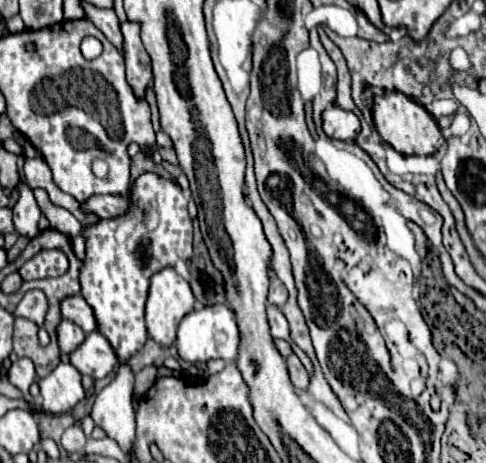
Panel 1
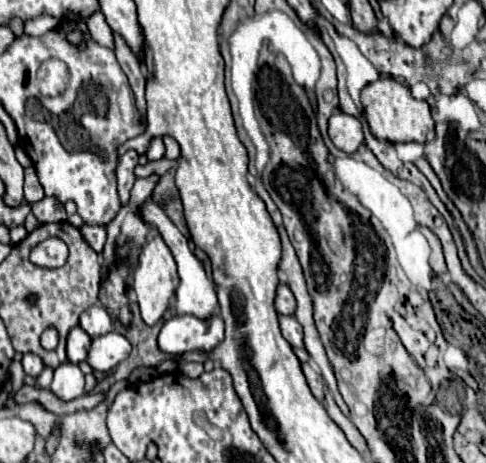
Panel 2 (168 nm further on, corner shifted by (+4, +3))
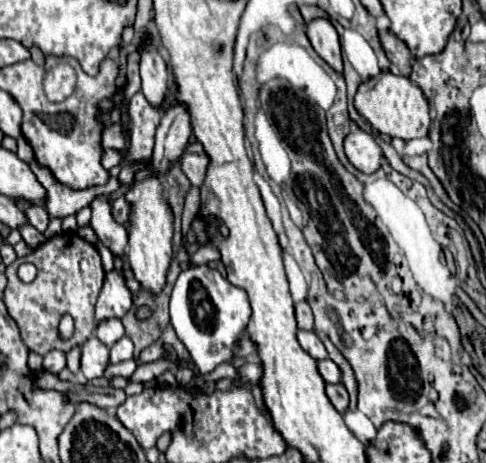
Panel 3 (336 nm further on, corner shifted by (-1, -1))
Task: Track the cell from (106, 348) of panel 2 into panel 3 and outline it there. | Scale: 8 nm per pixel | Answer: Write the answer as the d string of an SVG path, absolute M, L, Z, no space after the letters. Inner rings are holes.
M124 336L116 344L110 346L110 364L132 360L132 354L134 354L134 344L128 336Z

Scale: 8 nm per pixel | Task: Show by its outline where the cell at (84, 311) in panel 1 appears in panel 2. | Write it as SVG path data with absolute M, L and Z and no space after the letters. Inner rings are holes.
M91 306L81 314L81 328L91 336L91 338L99 338L107 332L111 332L113 328L113 318L107 312L107 308L103 306Z

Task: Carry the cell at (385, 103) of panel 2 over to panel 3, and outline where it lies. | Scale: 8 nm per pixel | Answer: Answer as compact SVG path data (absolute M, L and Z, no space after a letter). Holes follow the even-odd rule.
M382 72L376 78L370 78L368 82L360 84L356 92L356 110L380 132L390 138L426 138L430 128L430 108L428 100L422 94L422 90L408 80L406 76L396 76L392 72Z

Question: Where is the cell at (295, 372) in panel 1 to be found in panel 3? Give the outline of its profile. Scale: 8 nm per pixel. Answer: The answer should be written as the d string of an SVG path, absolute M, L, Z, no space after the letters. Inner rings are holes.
M326 384L326 396L332 402L332 406L344 414L348 410L348 392L344 388L344 384Z

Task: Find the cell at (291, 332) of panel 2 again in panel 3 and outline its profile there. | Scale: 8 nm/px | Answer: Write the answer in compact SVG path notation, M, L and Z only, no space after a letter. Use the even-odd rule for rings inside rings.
M298 330L298 342L300 346L310 354L314 356L316 360L320 358L326 358L326 350L324 350L324 344L320 342L320 338L316 336L316 332L308 332L308 330Z

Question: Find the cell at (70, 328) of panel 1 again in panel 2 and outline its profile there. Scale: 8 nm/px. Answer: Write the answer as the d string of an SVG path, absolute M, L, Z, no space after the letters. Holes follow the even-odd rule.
M73 328L67 336L67 358L73 364L87 360L87 346L91 346L91 336L83 328Z

